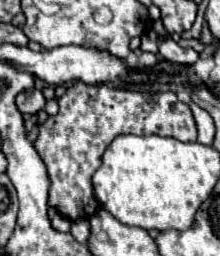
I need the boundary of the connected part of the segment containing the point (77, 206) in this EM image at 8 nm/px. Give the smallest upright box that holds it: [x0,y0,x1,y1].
[34,82,196,220]

